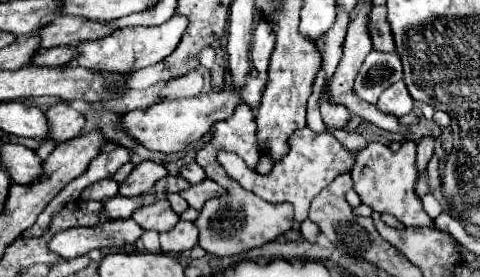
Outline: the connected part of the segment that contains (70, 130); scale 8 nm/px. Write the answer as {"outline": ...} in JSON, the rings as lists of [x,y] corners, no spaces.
{"outline":[[[65,101],[57,103],[55,107],[49,107],[45,111],[45,117],[49,121],[49,139],[53,139],[55,143],[75,139],[85,123],[83,115]]]}

